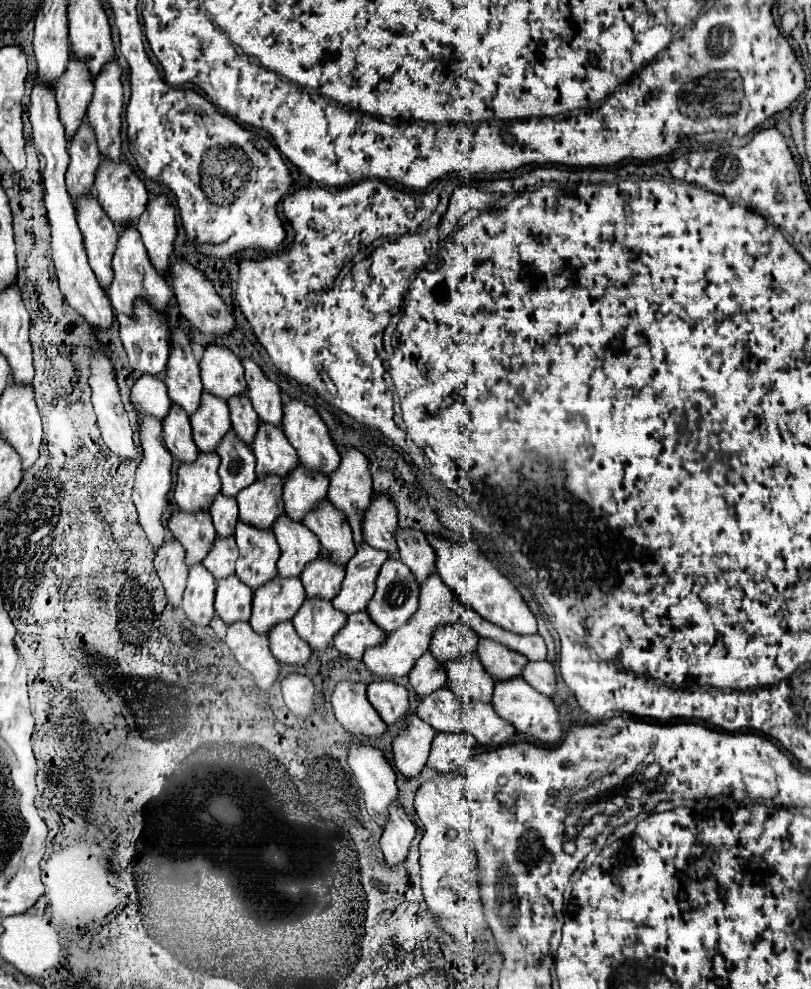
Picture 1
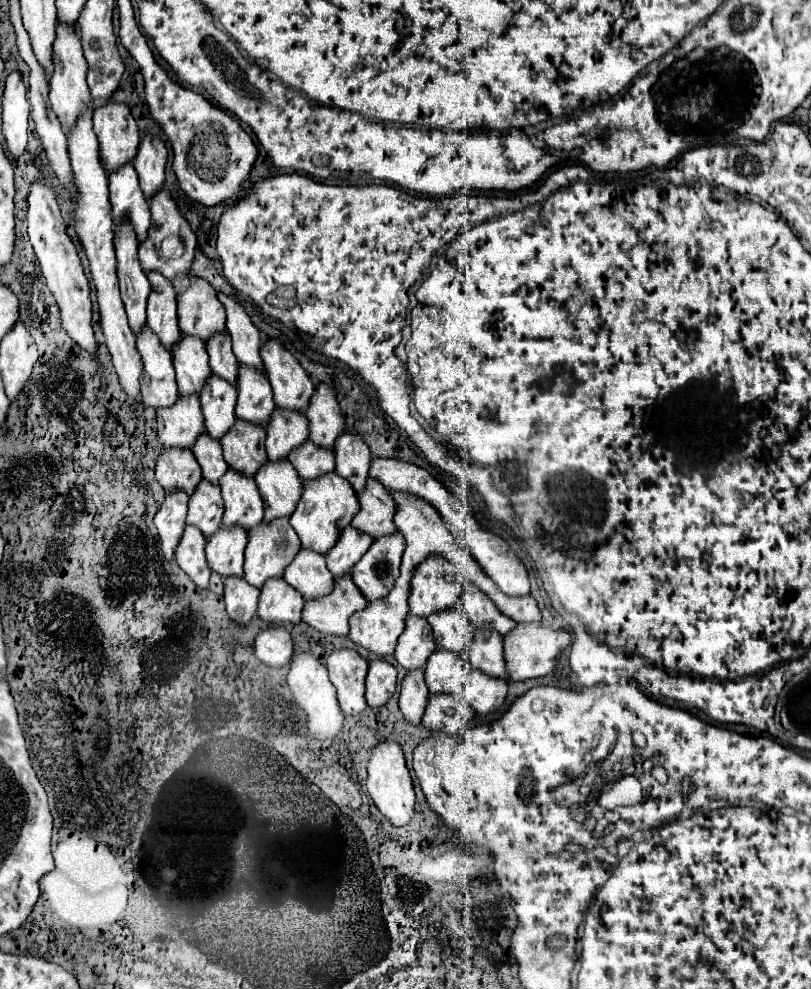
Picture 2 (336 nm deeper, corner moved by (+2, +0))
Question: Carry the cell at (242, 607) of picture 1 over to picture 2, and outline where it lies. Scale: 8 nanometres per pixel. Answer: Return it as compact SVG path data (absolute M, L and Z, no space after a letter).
M220 528L212 540L206 544L206 560L212 572L222 578L244 576L244 548L248 544L248 536L242 528Z

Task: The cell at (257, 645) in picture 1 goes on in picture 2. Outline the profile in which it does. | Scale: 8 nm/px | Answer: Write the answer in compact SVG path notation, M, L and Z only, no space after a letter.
M224 580L224 602L228 618L236 624L248 624L258 608L260 590L252 588L246 580Z

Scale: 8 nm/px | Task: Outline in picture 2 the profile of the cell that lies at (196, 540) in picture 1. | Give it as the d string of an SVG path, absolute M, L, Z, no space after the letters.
M164 450L164 454L160 454L156 460L156 480L164 492L180 490L192 496L202 480L202 474L192 452Z

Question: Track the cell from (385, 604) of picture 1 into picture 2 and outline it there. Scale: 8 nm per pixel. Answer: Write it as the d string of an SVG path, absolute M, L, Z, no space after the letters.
M400 534L376 540L354 566L352 580L368 602L376 602L392 590L400 576L400 560L404 554L404 538Z

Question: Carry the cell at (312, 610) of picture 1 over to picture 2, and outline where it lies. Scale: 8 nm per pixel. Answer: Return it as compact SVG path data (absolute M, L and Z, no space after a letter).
M304 548L298 552L294 562L286 568L284 580L292 588L296 588L306 602L328 596L334 586L332 574L326 568L326 558L308 552Z

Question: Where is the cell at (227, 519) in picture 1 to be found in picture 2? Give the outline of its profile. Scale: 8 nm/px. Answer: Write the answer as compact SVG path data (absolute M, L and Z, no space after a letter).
M208 434L200 436L196 442L196 448L192 450L194 458L198 460L202 468L202 478L210 484L220 484L220 478L228 472L228 464L222 456L222 446L216 444L216 440L208 440Z

